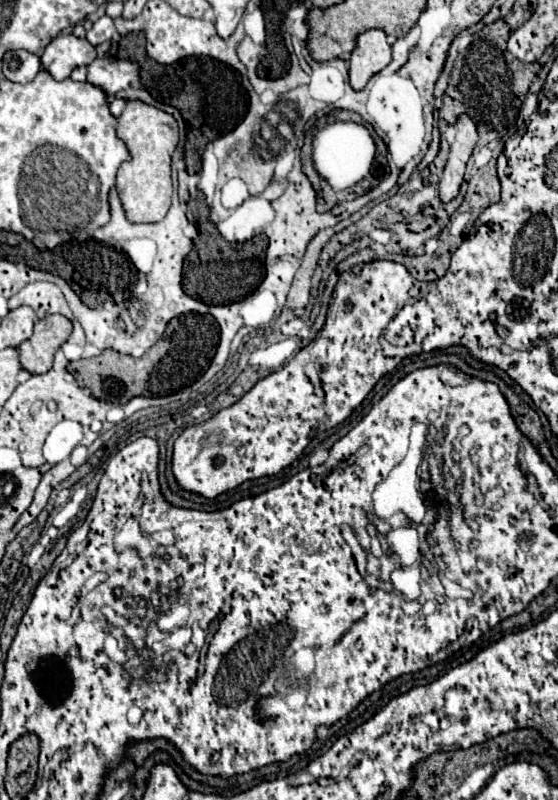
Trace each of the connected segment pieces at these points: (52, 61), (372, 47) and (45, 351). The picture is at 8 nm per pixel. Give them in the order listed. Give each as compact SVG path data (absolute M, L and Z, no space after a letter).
M61 35L55 37L41 55L41 65L57 81L63 81L79 65L89 65L97 57L95 47L85 37Z
M369 29L357 37L357 47L349 59L351 87L361 91L367 81L391 63L391 43L381 29Z
M49 315L35 323L31 339L19 345L21 367L29 373L45 373L53 367L57 349L67 341L73 331L73 323L63 315Z

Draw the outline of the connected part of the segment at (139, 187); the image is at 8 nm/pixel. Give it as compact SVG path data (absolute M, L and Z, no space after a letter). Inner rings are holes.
M139 99L127 101L117 135L127 143L131 161L123 163L117 173L117 191L123 201L125 213L133 223L155 223L167 215L171 205L171 155L179 141L179 125L173 115L147 105Z

